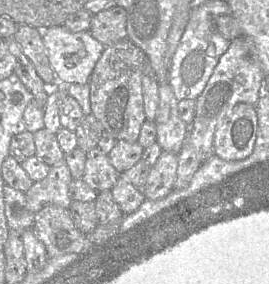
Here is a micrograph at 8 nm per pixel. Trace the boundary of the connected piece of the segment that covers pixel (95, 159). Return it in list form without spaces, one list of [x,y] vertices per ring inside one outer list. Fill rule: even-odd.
[[[98,147],[87,152],[82,180],[97,192],[111,190],[120,173],[111,164],[108,154]]]

